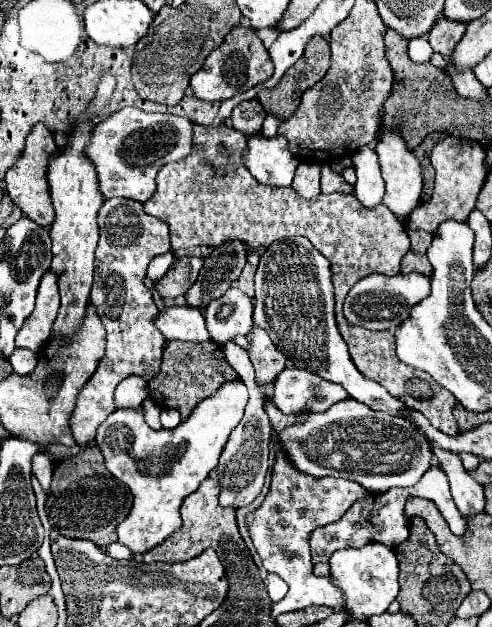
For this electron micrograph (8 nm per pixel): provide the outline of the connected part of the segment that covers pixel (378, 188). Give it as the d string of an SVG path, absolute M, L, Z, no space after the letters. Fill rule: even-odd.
M360 147L352 159L358 175L354 195L364 207L376 207L376 203L380 203L384 197L384 179L380 173L378 157L372 147Z

